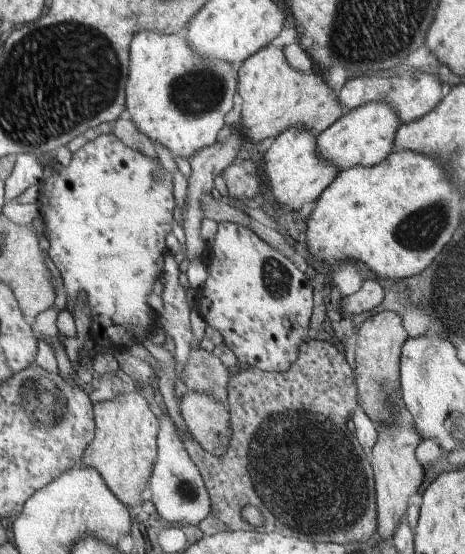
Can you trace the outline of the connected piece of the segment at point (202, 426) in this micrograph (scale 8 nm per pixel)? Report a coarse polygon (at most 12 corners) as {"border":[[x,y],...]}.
{"border":[[186,392],[182,418],[195,441],[222,458],[231,437],[228,405]]}

